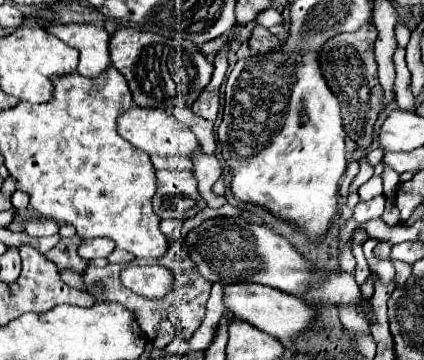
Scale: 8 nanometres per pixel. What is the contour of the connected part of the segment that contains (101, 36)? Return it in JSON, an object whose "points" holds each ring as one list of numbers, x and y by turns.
{"points":[[53,25,47,27,47,33,63,39,71,47,75,47,81,55,81,63,77,67,77,73,83,77,97,77,105,73,111,67,109,57,109,35,103,27,95,25]]}

